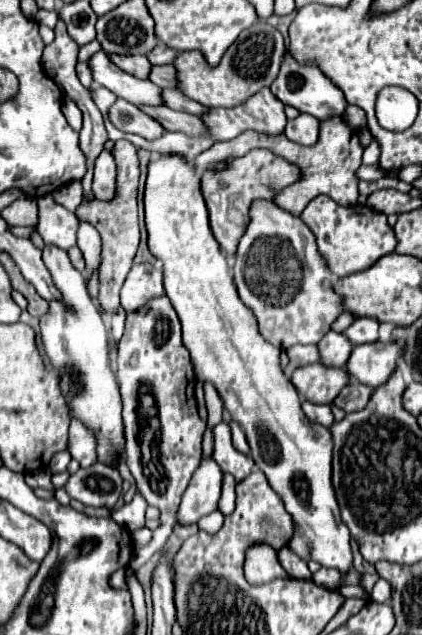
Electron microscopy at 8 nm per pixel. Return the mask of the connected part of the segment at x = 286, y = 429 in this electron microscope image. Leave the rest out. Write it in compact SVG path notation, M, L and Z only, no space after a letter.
M178 154L152 156L148 164L144 206L148 246L150 252L164 262L164 288L180 316L184 346L190 350L196 378L214 382L216 390L224 400L226 410L236 422L240 422L242 430L246 432L256 466L266 474L270 486L282 496L286 510L292 514L296 532L290 542L290 548L304 560L316 560L326 568L336 568L340 570L340 574L348 574L352 570L350 532L340 520L340 510L330 482L330 430L322 424L306 420L300 408L300 396L292 380L280 368L280 350L262 340L254 314L250 314L250 308L246 308L244 302L238 298L234 280L228 274L226 254L218 248L218 242L210 232L208 210L200 192L200 176L194 172L194 166Z

